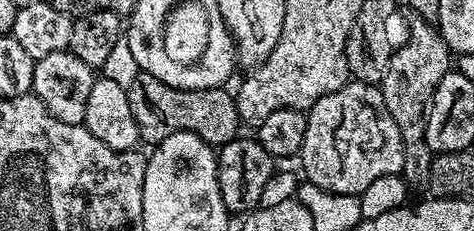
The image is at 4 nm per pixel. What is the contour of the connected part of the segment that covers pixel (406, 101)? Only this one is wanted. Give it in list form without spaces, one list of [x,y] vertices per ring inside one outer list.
[[[420,19],[413,21],[407,42],[400,49],[398,46],[392,52],[387,73],[381,82],[385,107],[389,107],[389,115],[393,115],[393,123],[397,123],[397,131],[401,131],[401,143],[403,144],[401,176],[409,183],[426,182],[431,176],[433,154],[425,139],[427,107],[431,103],[431,96],[437,83],[441,83],[443,76],[452,72],[453,69],[453,54],[444,43],[438,28]]]

